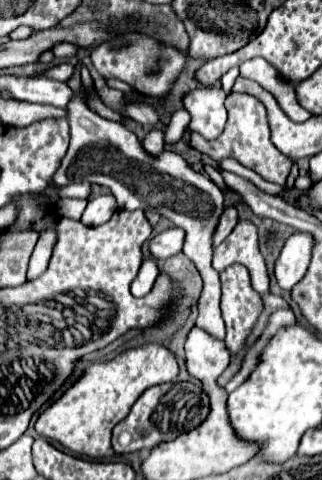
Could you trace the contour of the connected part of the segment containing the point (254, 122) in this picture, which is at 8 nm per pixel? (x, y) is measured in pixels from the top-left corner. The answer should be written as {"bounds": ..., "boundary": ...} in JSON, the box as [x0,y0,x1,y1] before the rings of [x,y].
{"bounds":[190,94,294,186],"boundary":[[[228,94],[226,96],[226,110],[228,110],[228,122],[224,132],[216,138],[216,140],[204,140],[198,132],[192,132],[190,136],[190,146],[200,150],[202,154],[208,154],[214,160],[226,160],[226,158],[234,158],[240,164],[252,168],[254,172],[258,172],[264,180],[268,182],[276,182],[280,186],[284,186],[294,162],[284,156],[270,140],[270,128],[268,128],[268,120],[266,120],[266,108],[260,100],[256,100],[254,96],[248,94]]]}

